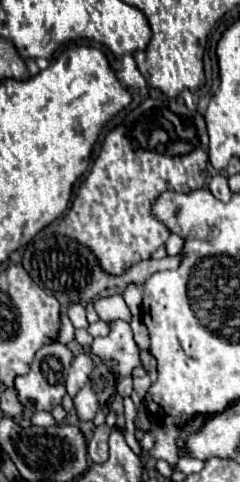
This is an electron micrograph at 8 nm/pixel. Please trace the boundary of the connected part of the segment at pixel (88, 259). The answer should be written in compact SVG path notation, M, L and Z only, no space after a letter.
M55 224L41 230L35 236L35 240L31 240L27 244L27 248L23 252L23 268L29 272L29 276L47 294L53 294L59 300L63 312L69 308L69 304L75 304L75 302L91 304L91 302L97 302L99 298L107 298L107 296L113 296L113 294L123 294L127 284L143 286L145 280L149 278L149 274L155 274L159 270L175 270L179 264L181 264L181 254L167 256L163 260L151 258L151 260L145 260L145 262L139 262L139 264L131 266L121 276L111 276L111 274L105 274L101 270L101 266L97 264L91 250L87 250L85 246L81 246L79 242L75 242L71 238L55 236Z

